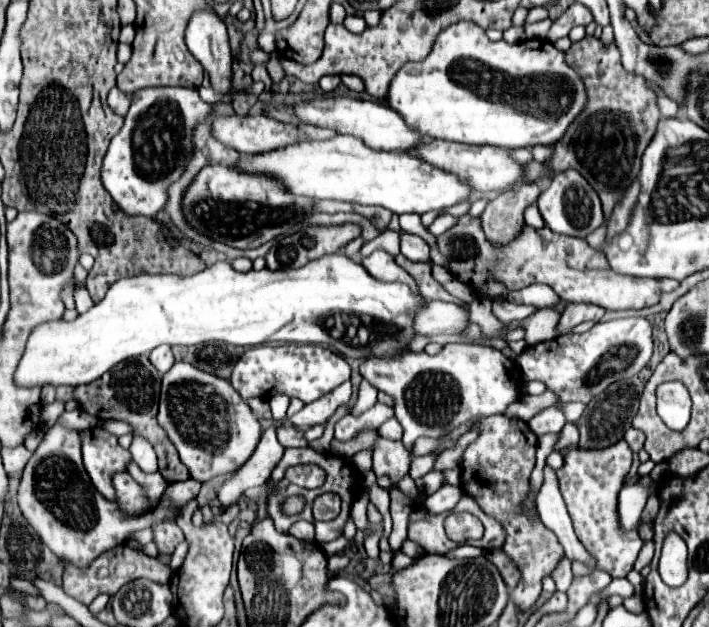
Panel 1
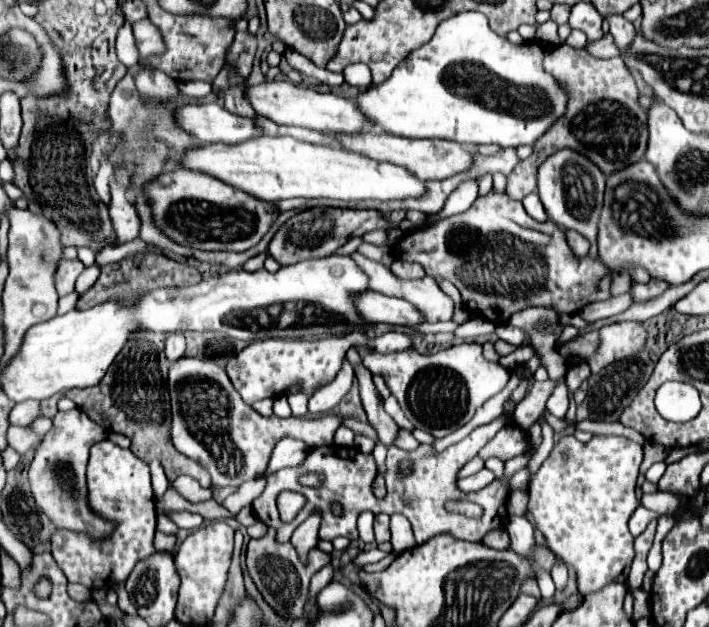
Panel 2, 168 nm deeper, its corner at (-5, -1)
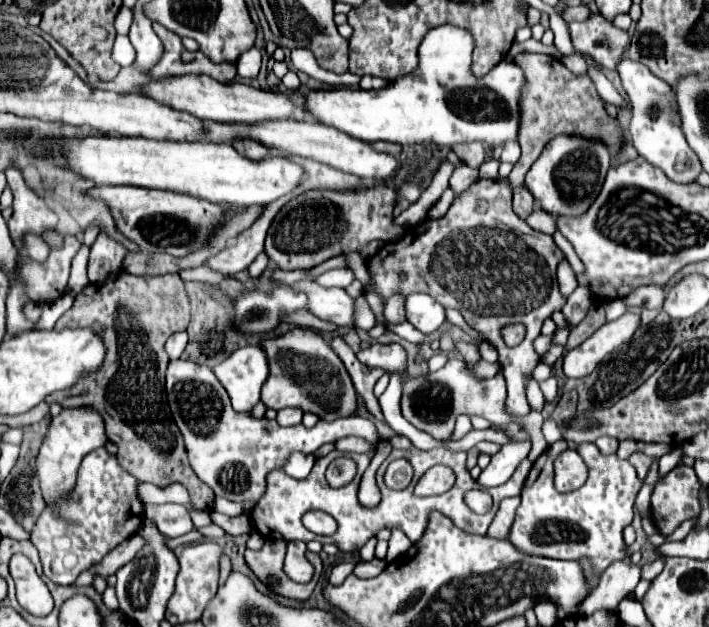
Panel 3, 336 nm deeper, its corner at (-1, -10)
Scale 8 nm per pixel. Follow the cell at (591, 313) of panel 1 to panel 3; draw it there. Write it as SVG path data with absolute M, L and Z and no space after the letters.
M649 284L635 288L627 298L627 306L645 306L645 308L661 308L665 302L665 286Z

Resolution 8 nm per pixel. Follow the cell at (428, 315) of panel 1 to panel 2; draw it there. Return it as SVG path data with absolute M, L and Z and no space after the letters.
M365 291L355 299L357 309L363 319L375 321L375 323L389 323L389 325L403 325L403 327L413 327L421 325L427 319L419 315L417 307L411 307L411 303L389 297L377 291Z

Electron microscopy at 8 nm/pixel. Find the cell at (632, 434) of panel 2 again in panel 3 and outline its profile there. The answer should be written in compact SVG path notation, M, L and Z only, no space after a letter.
M603 436L597 440L597 448L601 454L615 454L617 446L619 446L619 442L615 438L609 438L609 436Z

